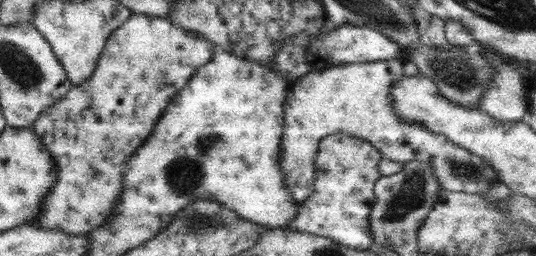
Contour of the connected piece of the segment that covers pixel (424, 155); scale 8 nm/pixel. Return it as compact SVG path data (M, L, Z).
M389 59L387 61L372 61L334 65L317 71L310 71L299 76L295 83L288 86L284 99L284 125L279 152L279 169L285 184L285 189L295 205L301 205L313 192L313 171L317 160L316 151L319 140L332 133L349 134L368 141L383 159L397 161L401 164L417 160L429 165L431 175L435 177L439 189L443 191L457 191L457 193L479 194L480 196L493 185L499 182L497 171L487 164L481 157L473 155L470 151L457 147L447 141L444 135L431 133L424 125L405 123L392 108L390 89L399 77L403 75L401 59Z

